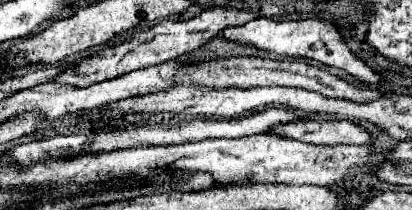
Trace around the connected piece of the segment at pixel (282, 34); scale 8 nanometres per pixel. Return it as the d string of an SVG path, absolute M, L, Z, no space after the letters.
M257 18L257 20L251 20L247 22L245 26L237 26L237 28L227 28L223 30L223 36L227 40L233 40L233 42L243 42L243 44L251 44L251 46L257 46L257 48L263 48L263 50L269 50L273 54L279 54L279 56L293 56L293 58L311 58L311 60L317 60L317 62L323 62L327 66L337 66L337 68L343 68L347 74L355 76L357 80L361 82L367 82L367 84L379 84L383 80L383 76L375 70L371 70L361 58L357 58L345 38L341 36L339 28L335 24L329 24L329 22L323 22L323 20L317 20L317 18L309 18L309 20L295 20L295 22L275 22L275 20L269 20L269 18Z

